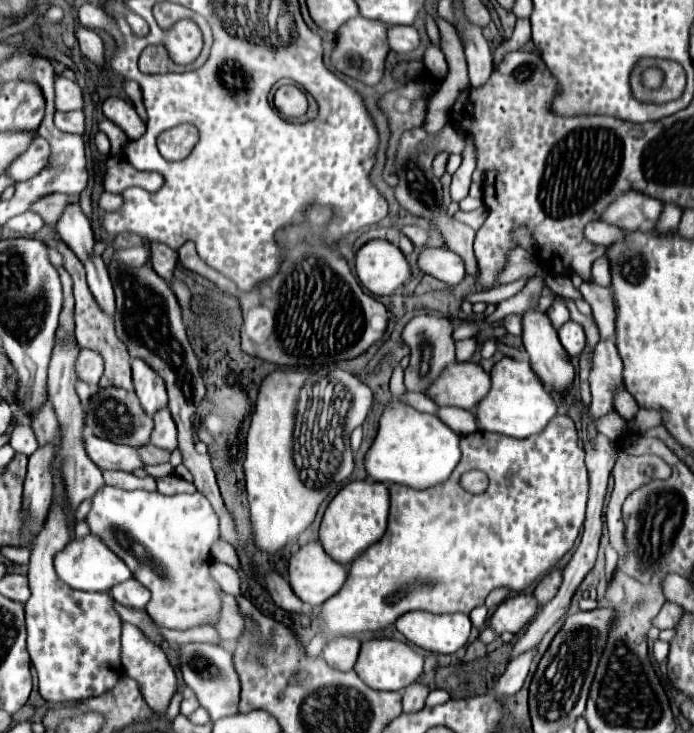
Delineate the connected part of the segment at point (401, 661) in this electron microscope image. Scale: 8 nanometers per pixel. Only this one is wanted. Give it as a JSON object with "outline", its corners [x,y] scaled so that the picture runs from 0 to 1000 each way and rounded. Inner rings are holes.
{"outline":[[[529,873],[520,879],[520,892],[512,906],[512,917],[537,941],[581,941],[589,933],[601,930],[601,925],[610,920],[610,903],[612,903],[612,898],[584,876]]]}

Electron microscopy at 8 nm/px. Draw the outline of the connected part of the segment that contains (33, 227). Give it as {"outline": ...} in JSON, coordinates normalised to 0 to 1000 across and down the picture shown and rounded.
{"outline":[[[33,289],[33,292],[19,295],[16,300],[10,300],[7,308],[16,311],[16,314],[22,314],[22,317],[27,317],[27,319],[33,319],[33,322],[39,322],[39,319],[56,317],[65,308],[65,303],[50,289]]]}

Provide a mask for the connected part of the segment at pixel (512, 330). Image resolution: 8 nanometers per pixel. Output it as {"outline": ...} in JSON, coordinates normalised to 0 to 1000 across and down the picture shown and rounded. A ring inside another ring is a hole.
{"outline":[[[733,430],[725,435],[725,445],[731,453],[739,457],[752,456],[752,432],[749,430]]]}

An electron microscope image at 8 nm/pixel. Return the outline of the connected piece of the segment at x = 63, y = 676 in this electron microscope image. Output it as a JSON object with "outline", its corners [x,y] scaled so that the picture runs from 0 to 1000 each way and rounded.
{"outline":[[[73,693],[68,715],[45,748],[42,802],[45,816],[36,821],[39,840],[39,887],[56,922],[56,944],[73,960],[97,960],[102,955],[143,950],[171,928],[171,868],[174,846],[160,810],[114,808],[97,802],[76,775],[76,761],[97,745],[99,720],[94,701]]]}

